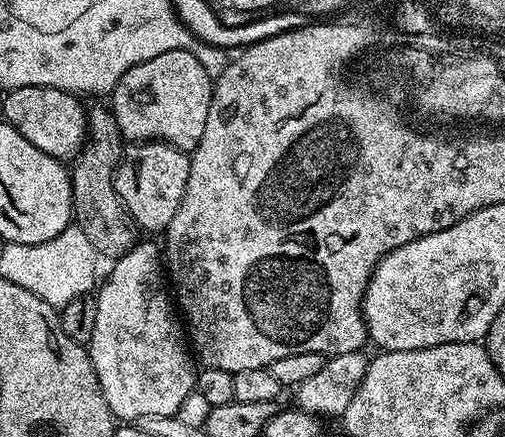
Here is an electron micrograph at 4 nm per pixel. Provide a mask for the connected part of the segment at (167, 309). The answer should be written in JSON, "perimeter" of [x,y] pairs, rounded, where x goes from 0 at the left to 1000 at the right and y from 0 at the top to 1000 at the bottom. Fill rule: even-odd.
{"perimeter":[[[271,554],[220,611],[214,641],[186,675],[194,725],[182,783],[172,787],[210,927],[232,961],[345,954],[360,918],[388,892],[392,831],[329,654],[319,568]]]}

